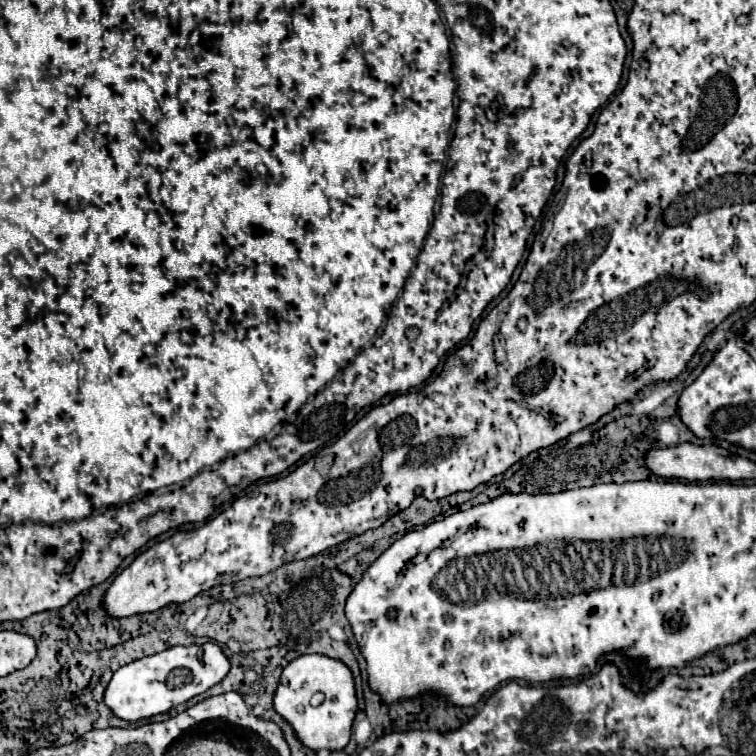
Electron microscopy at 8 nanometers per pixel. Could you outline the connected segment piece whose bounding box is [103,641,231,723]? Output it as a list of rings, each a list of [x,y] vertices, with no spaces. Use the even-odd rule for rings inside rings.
[[[213,641],[205,645],[171,647],[117,669],[103,693],[103,703],[119,719],[137,723],[141,719],[167,713],[171,707],[181,705],[199,693],[205,693],[209,687],[223,681],[223,677],[229,673],[229,667],[229,659]]]

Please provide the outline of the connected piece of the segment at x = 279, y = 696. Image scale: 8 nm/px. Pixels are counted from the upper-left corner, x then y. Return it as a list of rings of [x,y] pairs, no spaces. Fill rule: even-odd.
[[[301,655],[283,669],[279,685],[273,693],[273,709],[293,727],[297,739],[307,749],[341,751],[349,743],[351,725],[357,711],[353,675],[337,659],[325,655]],[[319,691],[325,695],[325,701],[319,707],[311,707],[309,701]]]

